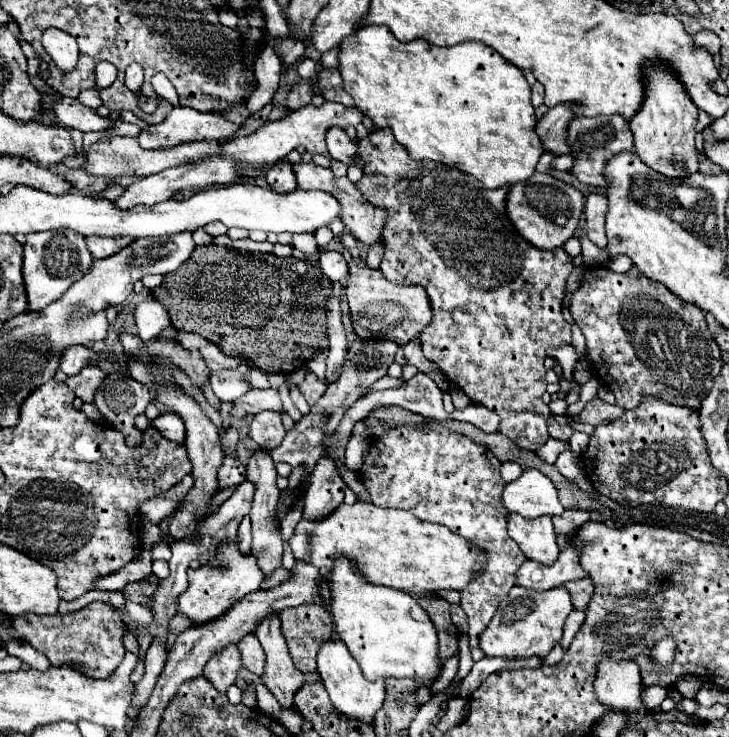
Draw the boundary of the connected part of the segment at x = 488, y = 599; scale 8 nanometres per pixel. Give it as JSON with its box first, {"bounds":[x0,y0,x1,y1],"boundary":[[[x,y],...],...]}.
{"bounds":[360,425,526,647],"boundary":[[[398,425],[376,437],[364,457],[360,467],[360,479],[368,487],[372,495],[372,503],[386,509],[406,509],[414,513],[422,521],[446,525],[452,533],[458,533],[470,539],[474,545],[482,547],[488,553],[488,567],[484,573],[474,579],[464,591],[460,607],[468,615],[468,637],[470,647],[478,647],[480,633],[488,627],[496,607],[502,599],[506,599],[508,591],[516,585],[516,571],[526,561],[526,555],[520,551],[516,541],[512,541],[506,533],[506,509],[502,509],[502,489],[506,481],[500,475],[500,463],[492,463],[484,445],[476,445],[468,437],[454,431],[434,431],[422,429],[418,425]]]}

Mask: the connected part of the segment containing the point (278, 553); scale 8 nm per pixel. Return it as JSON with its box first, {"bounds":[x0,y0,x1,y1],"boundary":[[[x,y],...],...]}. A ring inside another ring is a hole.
{"bounds":[246,449,282,575],"boundary":[[[260,449],[252,455],[246,467],[246,479],[254,485],[254,501],[252,501],[252,551],[258,557],[258,563],[266,575],[270,575],[274,569],[280,567],[282,559],[282,535],[280,535],[280,525],[276,521],[276,507],[278,507],[278,497],[280,491],[276,487],[276,469],[274,461],[270,459],[270,453],[266,449]]]}

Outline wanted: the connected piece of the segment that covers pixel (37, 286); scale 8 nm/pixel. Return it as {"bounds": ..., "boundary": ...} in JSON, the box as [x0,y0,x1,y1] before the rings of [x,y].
{"bounds":[22,229,92,313],"boundary":[[[68,229],[30,233],[28,243],[24,245],[24,263],[22,263],[28,311],[34,313],[38,309],[44,309],[54,299],[58,299],[70,287],[70,283],[74,283],[90,269],[90,263],[92,263],[92,255],[82,235]]]}

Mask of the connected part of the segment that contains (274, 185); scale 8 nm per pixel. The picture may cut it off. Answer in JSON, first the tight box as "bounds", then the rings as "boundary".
{"bounds":[266,159,296,193],"boundary":[[[286,159],[278,161],[266,173],[266,181],[268,181],[268,187],[274,189],[276,193],[290,193],[290,191],[296,189],[296,177],[294,177],[294,171],[292,171],[292,165]]]}

